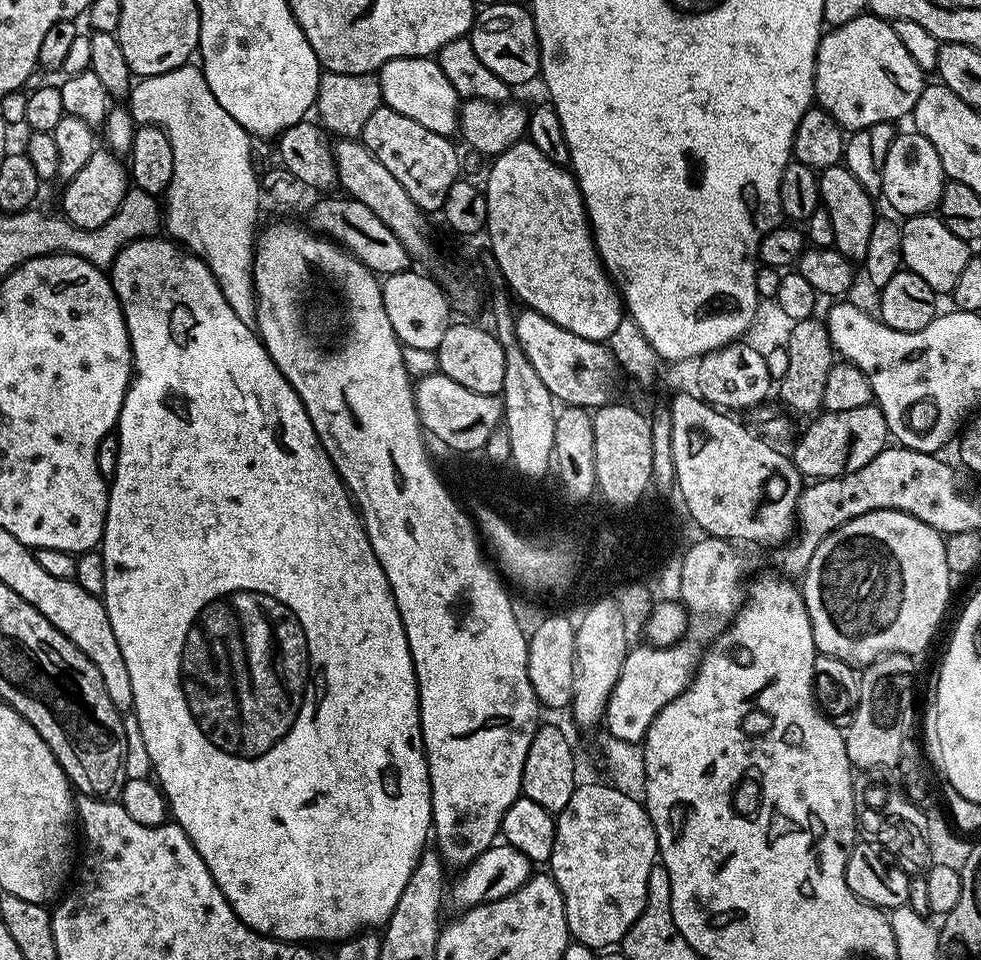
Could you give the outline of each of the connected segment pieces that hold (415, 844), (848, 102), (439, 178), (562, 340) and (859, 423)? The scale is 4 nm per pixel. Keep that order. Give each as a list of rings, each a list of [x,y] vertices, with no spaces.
[[[145,238],[135,240],[125,246],[116,255],[110,265],[112,288],[120,300],[120,309],[124,312],[124,321],[128,327],[128,337],[132,343],[132,371],[134,373],[128,392],[124,396],[124,405],[118,421],[120,449],[118,450],[118,466],[110,478],[108,490],[108,513],[104,519],[104,538],[102,555],[104,557],[104,594],[103,602],[106,614],[110,618],[110,626],[114,626],[114,638],[118,638],[118,650],[122,650],[122,658],[126,658],[126,670],[130,670],[130,686],[134,686],[134,717],[140,727],[140,740],[144,743],[144,752],[156,771],[155,779],[160,785],[165,800],[168,801],[170,816],[181,830],[188,835],[194,850],[206,862],[218,890],[232,904],[234,914],[246,926],[250,926],[261,936],[271,936],[273,940],[285,942],[312,942],[308,940],[332,940],[339,942],[349,940],[360,932],[379,929],[387,924],[390,914],[394,914],[394,906],[398,906],[398,898],[402,898],[402,890],[406,890],[406,882],[410,882],[410,874],[414,874],[414,866],[420,861],[420,856],[426,850],[430,840],[432,827],[432,783],[428,777],[428,759],[424,753],[424,739],[420,729],[420,688],[416,684],[416,671],[410,654],[410,646],[406,638],[404,623],[396,605],[394,594],[388,585],[386,574],[374,554],[364,532],[364,521],[343,480],[336,472],[332,460],[320,444],[318,434],[308,417],[303,402],[290,386],[290,382],[278,370],[270,354],[264,349],[259,335],[253,325],[247,320],[238,318],[234,310],[230,310],[230,302],[222,298],[222,290],[209,270],[197,256],[191,252],[182,251],[181,245],[171,239]]]
[[[859,16],[837,28],[829,27],[820,37],[814,66],[814,100],[845,130],[911,117],[925,83],[926,73],[910,58],[910,50],[902,46],[895,27],[880,16]]]
[[[381,106],[370,114],[362,133],[362,142],[402,182],[402,190],[414,198],[414,202],[425,213],[439,213],[446,202],[446,194],[450,186],[461,175],[460,160],[456,157],[453,141],[446,136],[434,134],[434,130],[426,130],[426,126],[418,126],[406,114],[398,114],[394,110]]]
[[[529,307],[517,311],[515,317],[518,342],[556,402],[595,410],[613,399],[618,365],[607,343],[570,334],[570,330],[558,326],[558,322],[550,322],[550,318]]]
[[[873,402],[857,409],[819,413],[803,432],[790,455],[801,477],[817,480],[832,479],[857,472],[887,447],[888,423]]]

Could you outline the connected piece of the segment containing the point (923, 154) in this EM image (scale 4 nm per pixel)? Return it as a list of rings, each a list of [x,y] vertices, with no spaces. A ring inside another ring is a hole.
[[[909,130],[909,132],[901,131],[896,135],[890,150],[886,150],[886,166],[882,174],[882,196],[883,199],[888,199],[888,204],[894,211],[901,212],[901,217],[904,218],[931,213],[939,205],[945,183],[944,167],[938,158],[938,150],[930,146],[930,142],[921,132]]]

